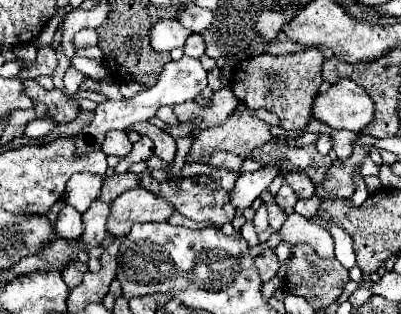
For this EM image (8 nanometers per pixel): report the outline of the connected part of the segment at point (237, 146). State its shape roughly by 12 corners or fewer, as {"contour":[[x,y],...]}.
{"contour":[[246,105],[196,135],[186,163],[222,149],[248,153],[268,143],[270,125]]}

